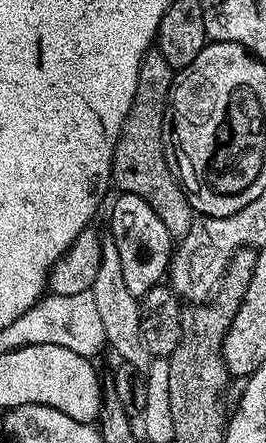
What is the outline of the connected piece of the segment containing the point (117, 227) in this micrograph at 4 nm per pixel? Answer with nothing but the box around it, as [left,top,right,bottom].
[110,192,174,299]

